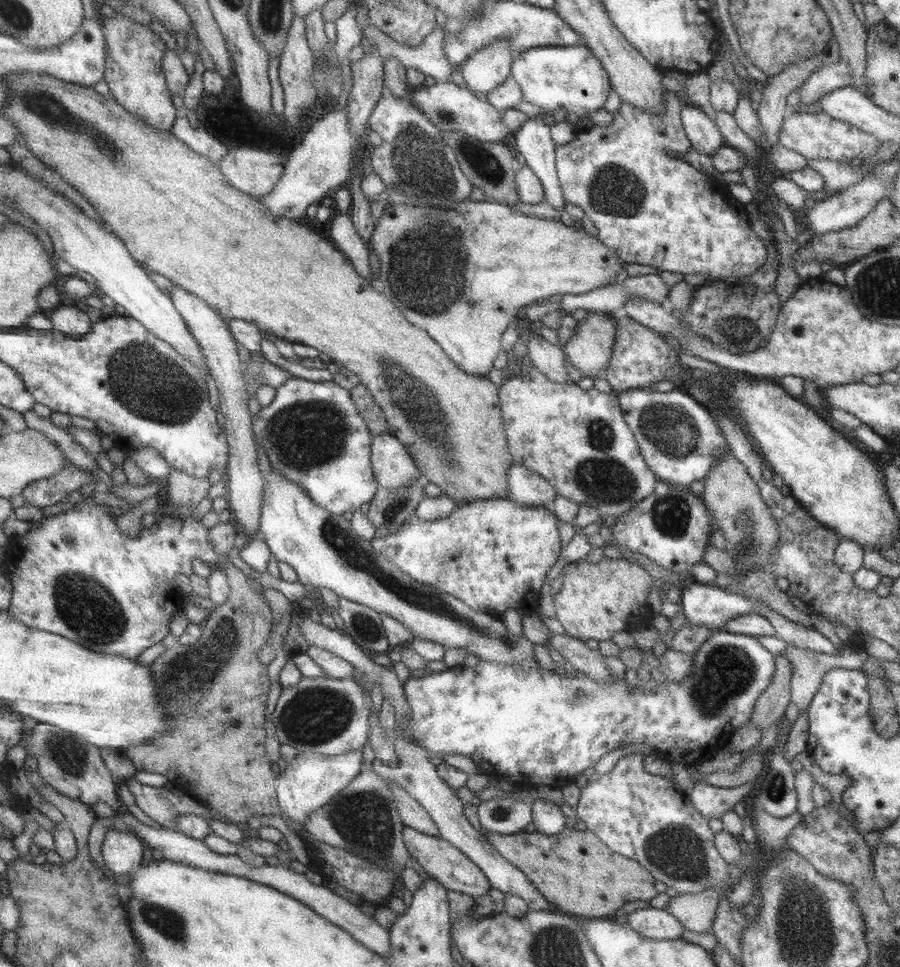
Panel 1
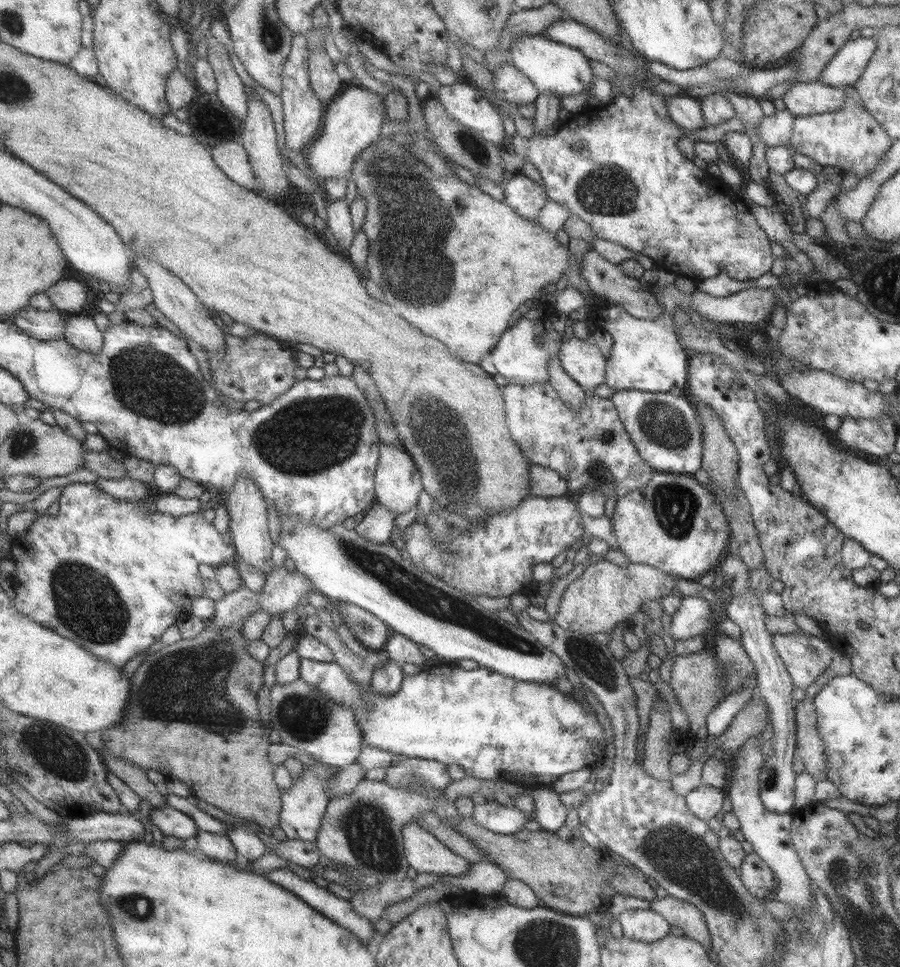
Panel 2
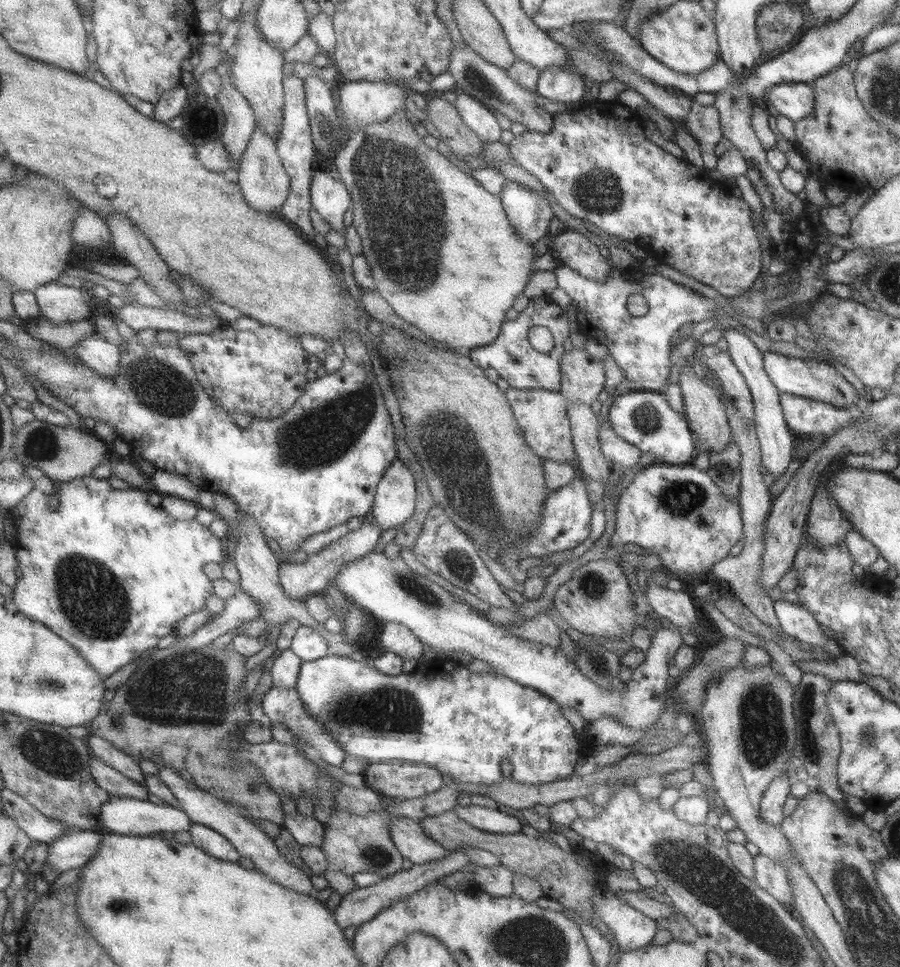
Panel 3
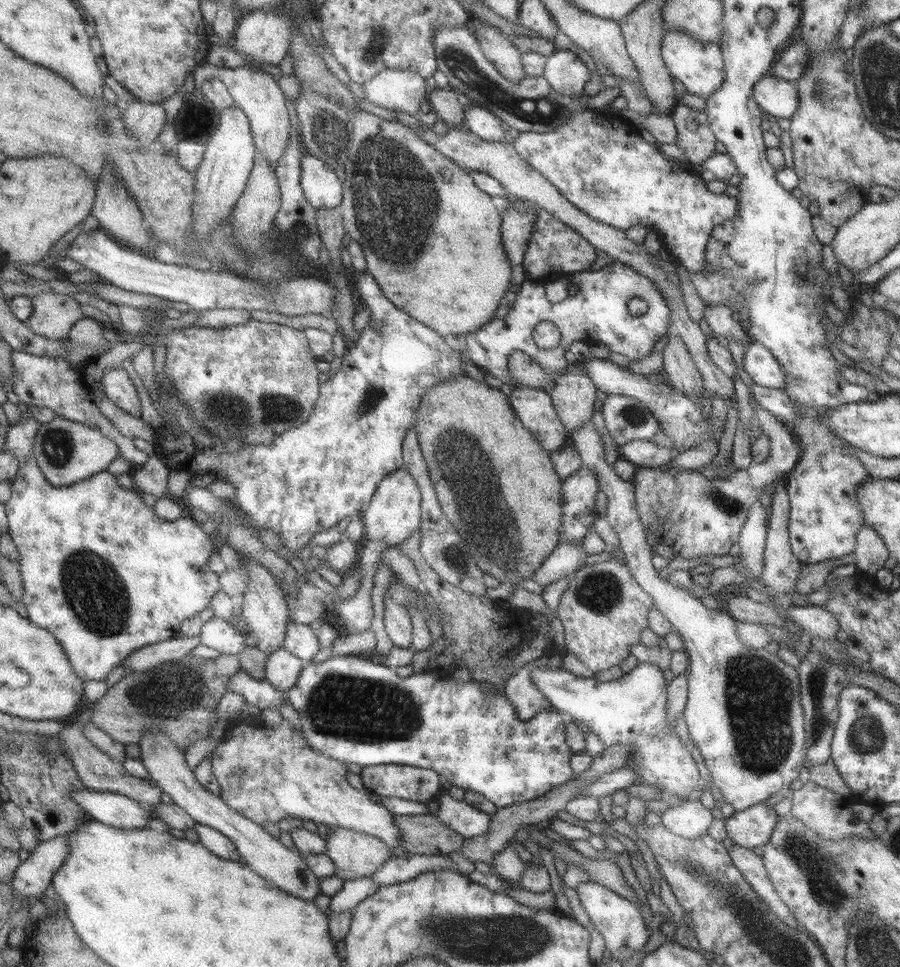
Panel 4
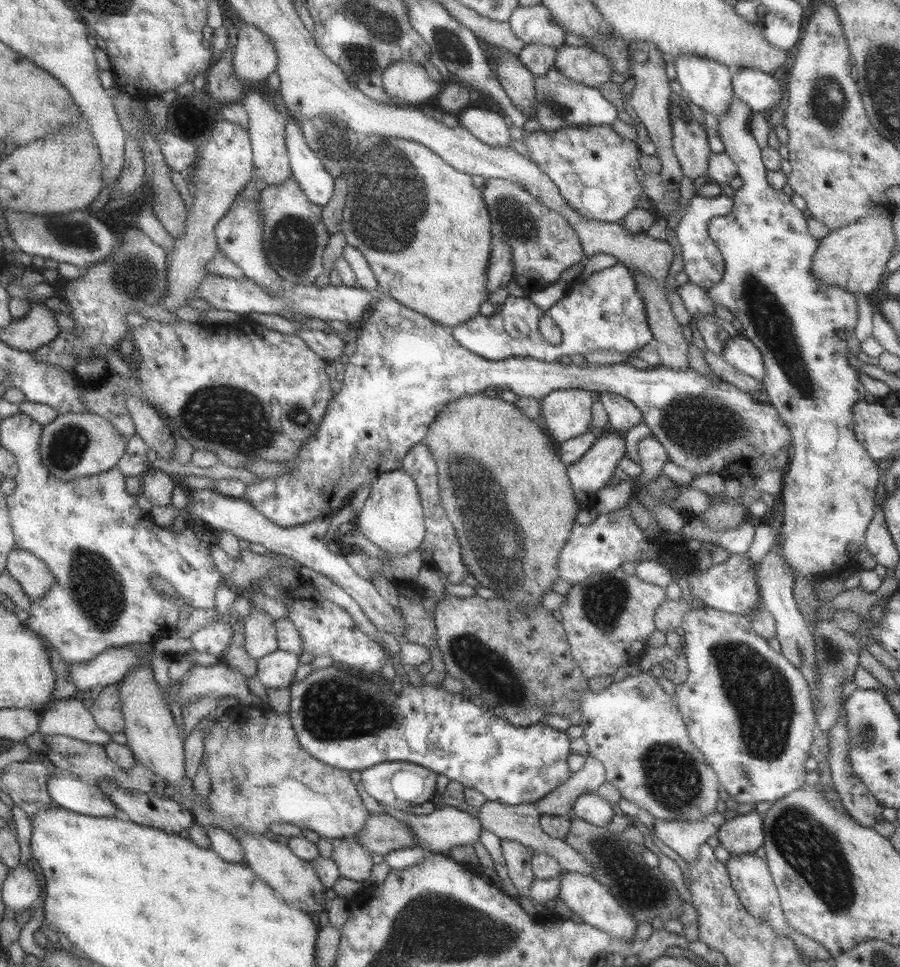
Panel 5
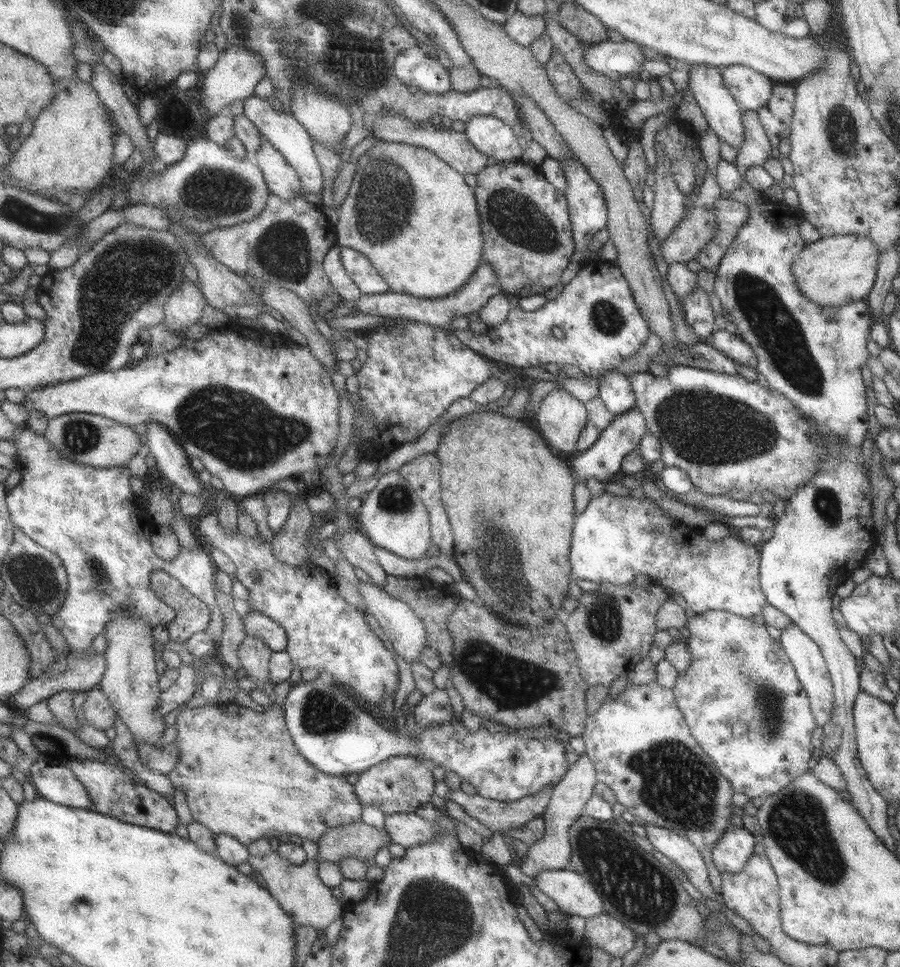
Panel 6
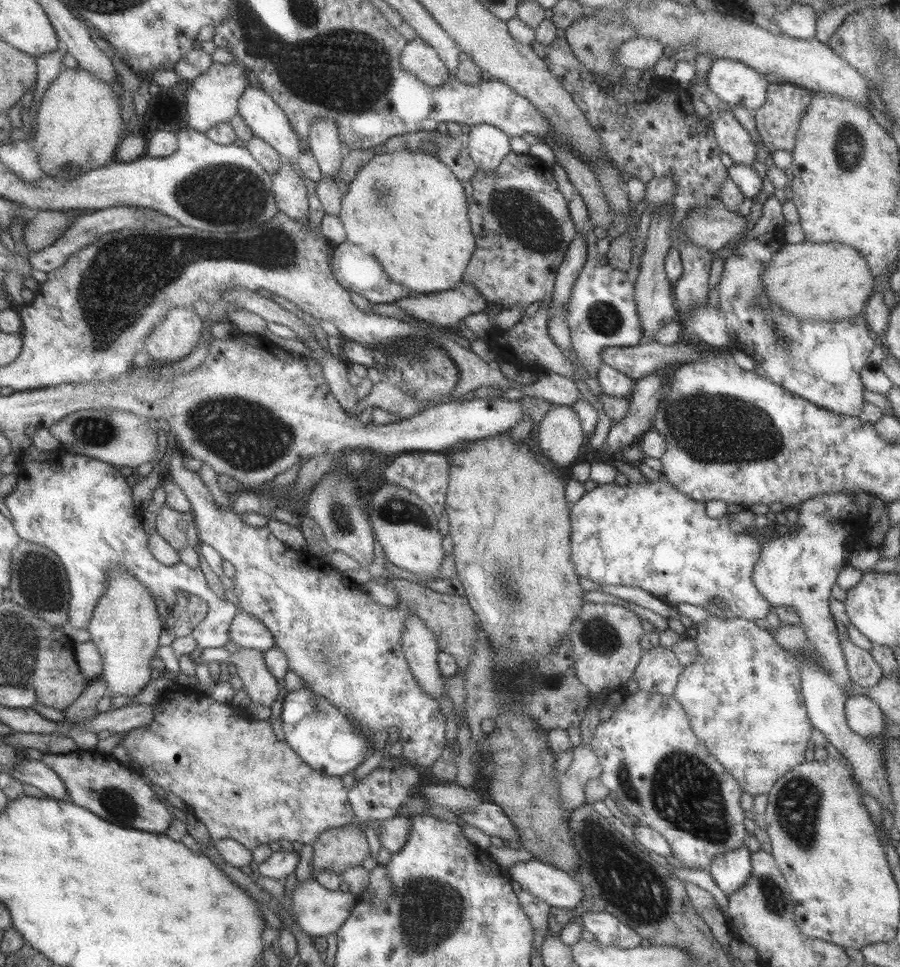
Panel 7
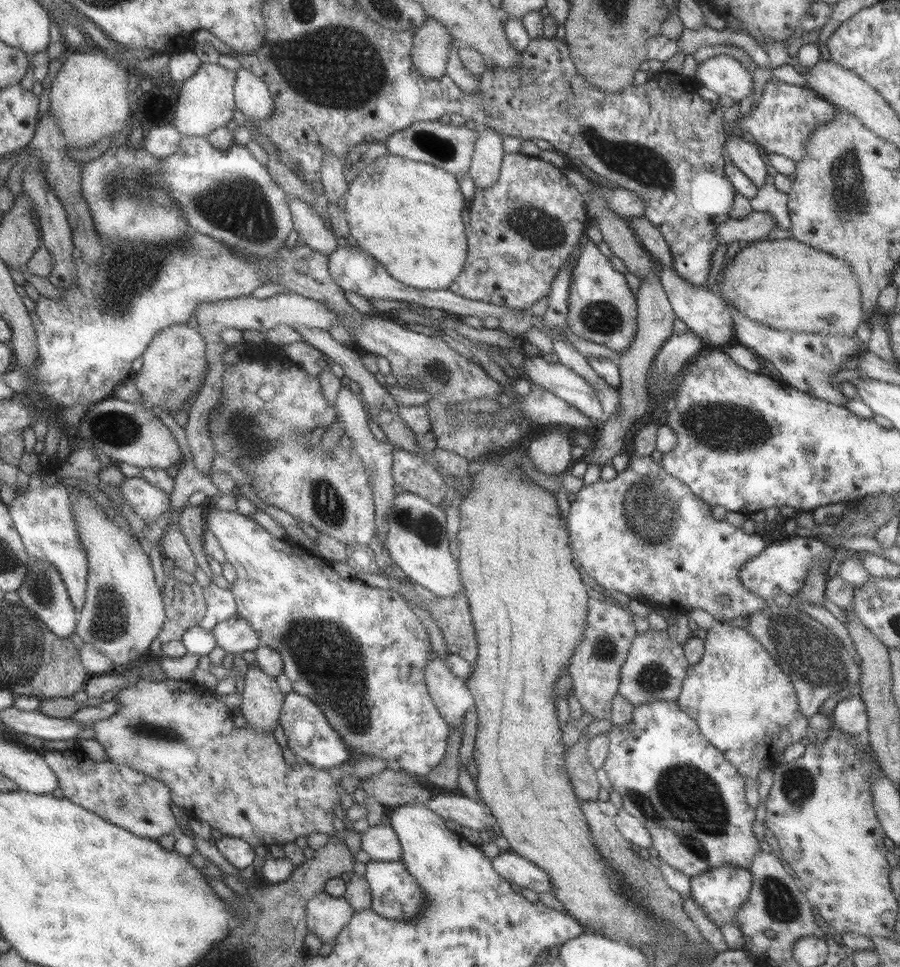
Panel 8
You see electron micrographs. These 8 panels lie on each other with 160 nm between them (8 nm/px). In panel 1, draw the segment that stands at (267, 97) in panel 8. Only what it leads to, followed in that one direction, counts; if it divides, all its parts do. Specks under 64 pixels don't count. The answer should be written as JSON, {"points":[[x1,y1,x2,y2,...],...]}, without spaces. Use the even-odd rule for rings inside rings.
{"points":[[350,215,333,216,331,226,329,226,329,238,336,250,339,250,349,260,357,275,365,280,373,280,368,264,370,250,355,231]]}

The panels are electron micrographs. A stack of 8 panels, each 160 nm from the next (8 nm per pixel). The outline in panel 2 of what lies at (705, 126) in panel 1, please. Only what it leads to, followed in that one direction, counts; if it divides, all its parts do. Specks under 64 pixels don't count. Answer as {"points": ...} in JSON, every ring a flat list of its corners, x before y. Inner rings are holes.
{"points":[[684,93,664,98,669,118,675,124,687,130,697,130,705,127,698,101,699,98]]}

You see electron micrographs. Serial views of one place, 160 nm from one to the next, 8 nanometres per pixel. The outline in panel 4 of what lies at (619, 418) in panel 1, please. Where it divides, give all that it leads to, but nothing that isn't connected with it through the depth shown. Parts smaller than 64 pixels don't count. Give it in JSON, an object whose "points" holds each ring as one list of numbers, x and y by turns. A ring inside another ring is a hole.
{"points":[[515,386,508,395,508,401,522,425,535,435,548,453,568,442,566,430,551,406,546,391],[638,440,635,444,620,446,619,457,641,468,660,468,667,466,670,457,674,456,667,447,658,446,653,440]]}

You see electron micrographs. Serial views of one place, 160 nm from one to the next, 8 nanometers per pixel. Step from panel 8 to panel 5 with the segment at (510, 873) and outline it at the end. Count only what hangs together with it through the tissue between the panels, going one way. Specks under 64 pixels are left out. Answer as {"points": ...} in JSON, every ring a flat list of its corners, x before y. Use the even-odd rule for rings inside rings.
{"points":[[562,871,559,876,560,898,571,912,575,912,583,922,609,933,614,939,629,942,633,940,636,922,614,901,613,896,601,886,592,876,581,873]]}

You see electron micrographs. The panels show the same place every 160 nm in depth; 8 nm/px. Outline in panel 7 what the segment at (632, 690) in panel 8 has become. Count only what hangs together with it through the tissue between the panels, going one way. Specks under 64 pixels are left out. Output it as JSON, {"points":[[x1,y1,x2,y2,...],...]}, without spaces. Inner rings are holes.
{"points":[[659,644,651,645,649,649,641,651,641,658,635,665,631,678,641,692,672,696,683,669,684,666,677,660,672,647,664,647]]}

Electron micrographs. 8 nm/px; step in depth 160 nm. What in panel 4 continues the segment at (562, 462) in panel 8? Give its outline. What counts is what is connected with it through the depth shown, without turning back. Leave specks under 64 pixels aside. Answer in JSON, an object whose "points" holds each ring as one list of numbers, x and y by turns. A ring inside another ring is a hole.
{"points":[[584,372,561,374,556,385,548,387,546,393,567,436,590,420,595,404,595,387]]}

